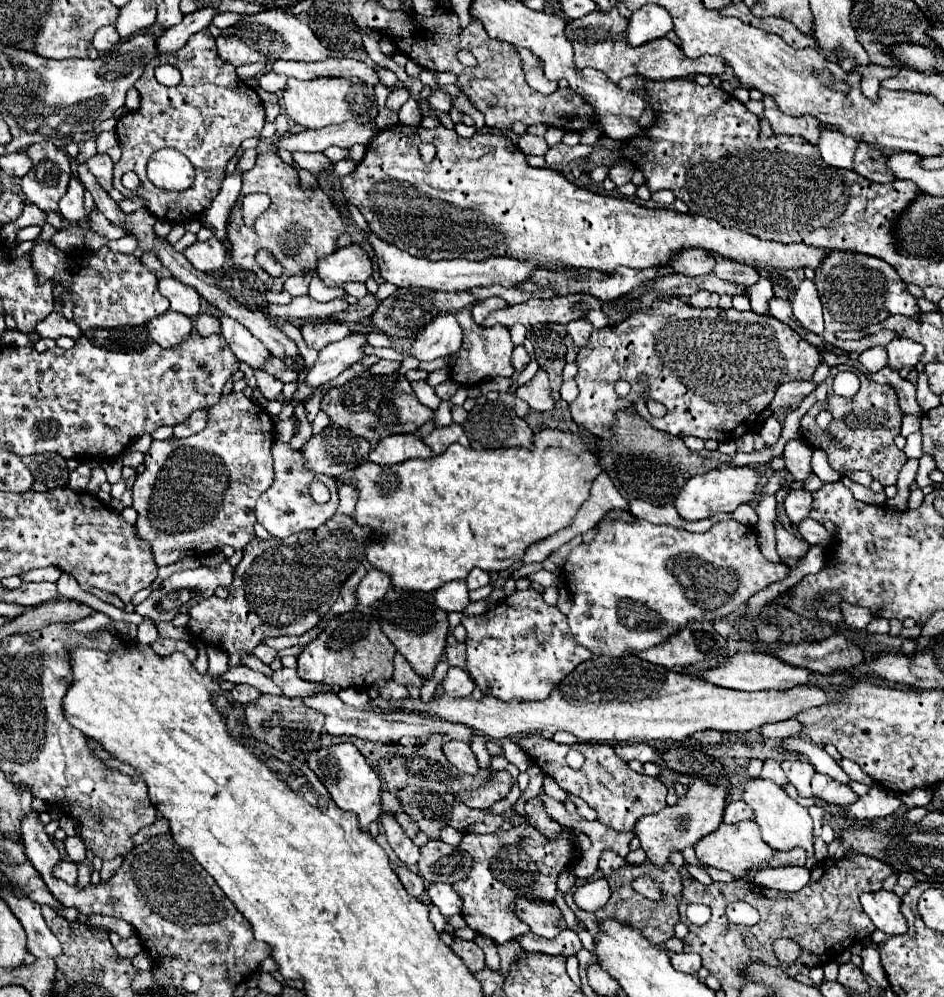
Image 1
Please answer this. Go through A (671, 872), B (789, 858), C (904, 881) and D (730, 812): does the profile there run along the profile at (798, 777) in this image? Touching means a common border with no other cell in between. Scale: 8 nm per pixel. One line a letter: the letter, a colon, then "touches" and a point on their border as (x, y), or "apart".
A: apart
B: apart
C: apart
D: apart

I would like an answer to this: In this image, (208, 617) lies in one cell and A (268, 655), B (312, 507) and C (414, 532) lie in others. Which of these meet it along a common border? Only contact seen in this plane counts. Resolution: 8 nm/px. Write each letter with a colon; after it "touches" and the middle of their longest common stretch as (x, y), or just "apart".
A: touches (255, 645)
B: touches (303, 530)
C: touches (365, 526)

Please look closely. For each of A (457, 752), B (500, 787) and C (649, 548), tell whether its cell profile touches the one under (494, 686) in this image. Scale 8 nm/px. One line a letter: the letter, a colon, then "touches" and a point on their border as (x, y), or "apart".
A: apart
B: apart
C: touches (575, 639)

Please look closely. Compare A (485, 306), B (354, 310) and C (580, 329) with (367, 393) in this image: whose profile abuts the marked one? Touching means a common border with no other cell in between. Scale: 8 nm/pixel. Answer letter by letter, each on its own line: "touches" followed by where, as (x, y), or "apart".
A: apart
B: apart
C: apart

